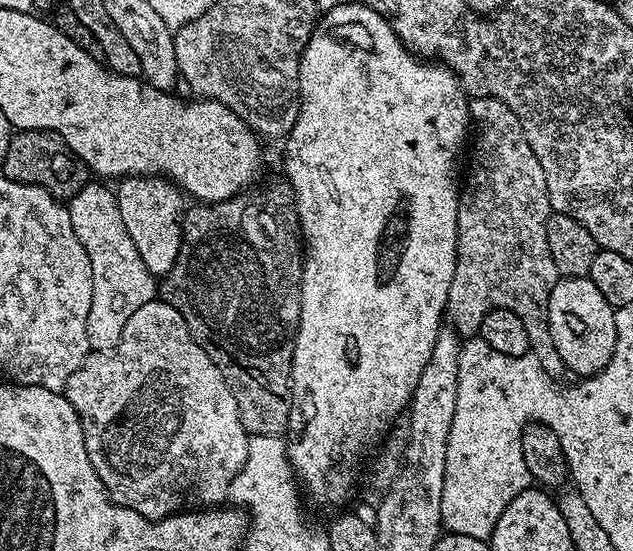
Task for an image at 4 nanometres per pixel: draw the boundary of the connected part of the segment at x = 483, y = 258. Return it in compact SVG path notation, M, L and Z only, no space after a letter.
M475 97L469 102L469 115L475 136L471 141L473 158L470 161L468 158L459 199L457 262L451 294L451 317L453 313L454 319L461 324L462 334L473 335L481 327L481 301L490 301L488 304L498 309L515 311L515 315L523 319L523 327L527 327L530 350L539 359L543 371L555 379L561 379L561 376L566 376L567 370L563 359L559 359L559 351L555 349L549 326L549 300L551 291L557 286L559 274L555 259L551 259L551 247L547 247L547 219L551 210L543 167L535 151L531 151L531 143L527 143L515 111L511 111L507 103L494 97Z

